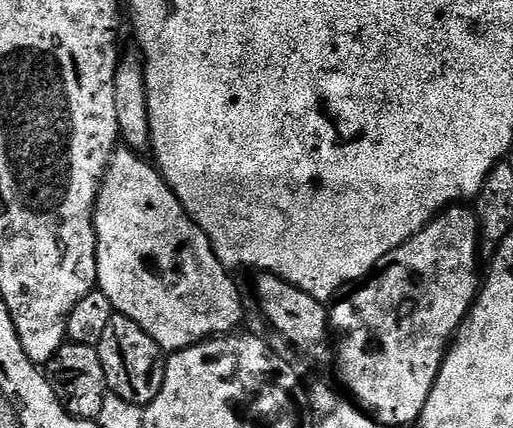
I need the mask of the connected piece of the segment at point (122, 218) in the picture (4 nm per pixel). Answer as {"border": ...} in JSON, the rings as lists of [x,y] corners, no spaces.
{"border":[[[130,148],[116,149],[111,157],[111,163],[99,186],[99,195],[95,201],[95,239],[97,240],[97,289],[105,292],[113,304],[116,314],[123,314],[129,319],[136,321],[157,342],[164,352],[184,350],[190,346],[196,346],[199,342],[206,342],[209,338],[229,334],[240,329],[239,321],[243,318],[243,298],[231,279],[232,271],[223,265],[223,262],[215,254],[210,240],[205,232],[190,218],[177,196],[169,188],[169,184],[163,179],[163,175],[150,161],[147,162],[136,151]]]}

